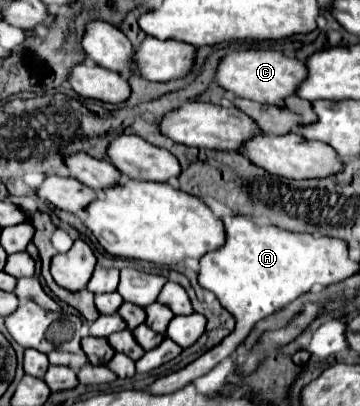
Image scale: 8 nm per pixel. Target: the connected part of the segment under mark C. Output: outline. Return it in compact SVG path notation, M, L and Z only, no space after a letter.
M233 50L217 64L215 84L239 98L249 98L261 104L281 104L281 98L295 92L297 82L305 78L305 72L307 70L299 60L287 58L277 50Z

